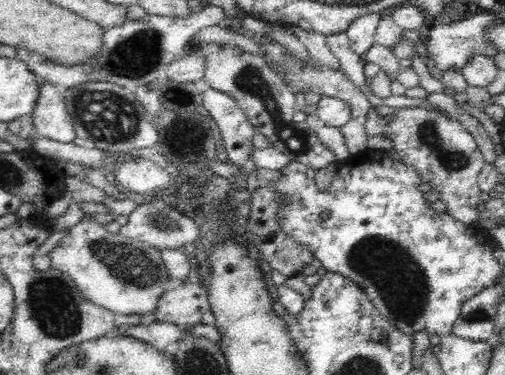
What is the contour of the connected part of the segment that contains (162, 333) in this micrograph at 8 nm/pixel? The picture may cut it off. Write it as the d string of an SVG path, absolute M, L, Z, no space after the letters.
M152 322L149 326L137 324L126 332L127 337L143 340L155 347L161 354L168 355L165 350L171 342L179 342L189 335L190 331L171 323Z

